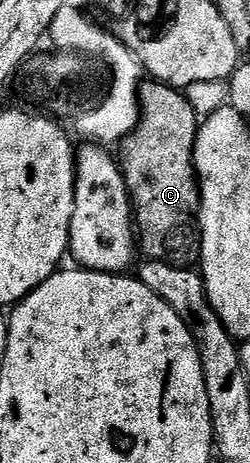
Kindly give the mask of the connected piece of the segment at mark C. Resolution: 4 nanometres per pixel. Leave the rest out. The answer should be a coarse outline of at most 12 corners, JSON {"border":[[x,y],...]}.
{"border":[[138,88],[120,144],[136,243],[199,266],[200,117],[179,88]]}

